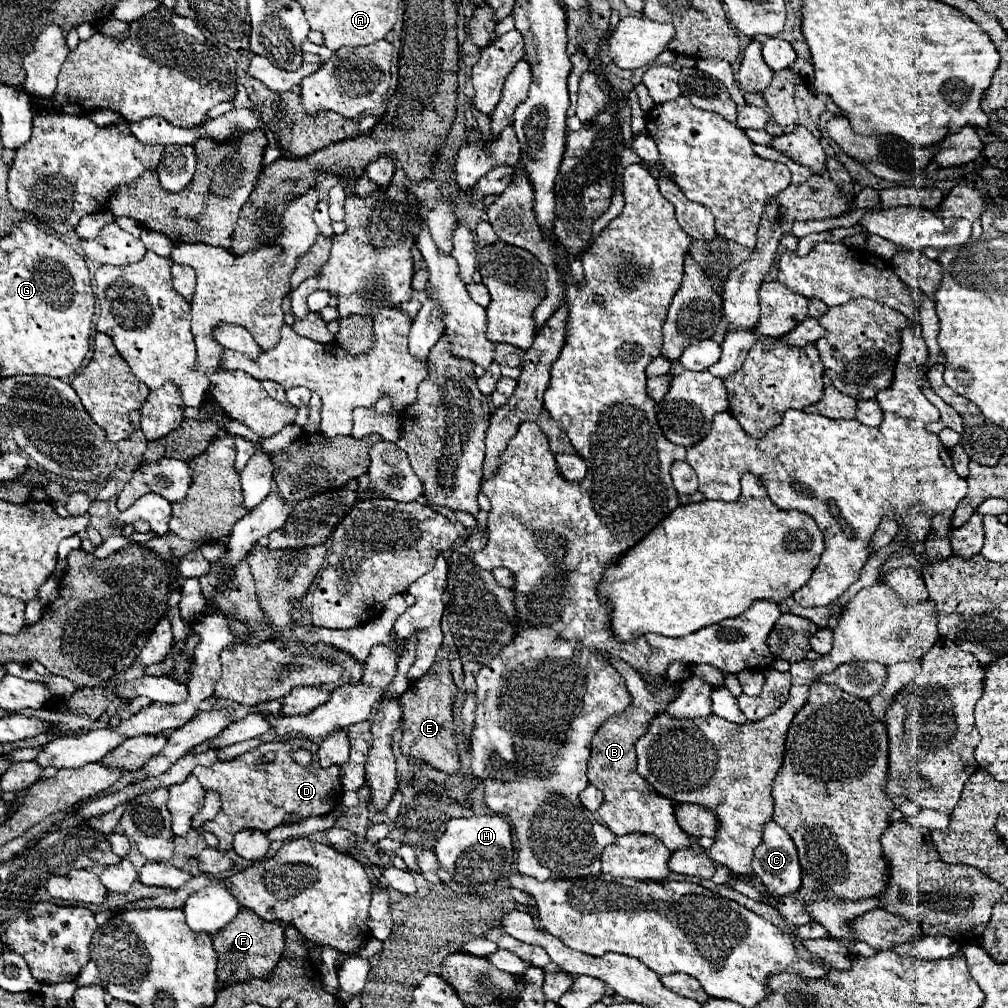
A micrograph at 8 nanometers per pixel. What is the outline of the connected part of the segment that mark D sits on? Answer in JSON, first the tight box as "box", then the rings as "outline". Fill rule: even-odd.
{"box":[195,740,343,852],"outline":[[[285,740],[285,742],[269,742],[261,744],[251,752],[245,752],[229,762],[215,762],[213,766],[195,766],[195,778],[203,788],[217,790],[221,794],[221,810],[215,820],[205,822],[203,830],[213,832],[219,840],[219,850],[227,852],[233,848],[233,836],[245,828],[267,832],[275,826],[283,824],[283,816],[287,812],[295,812],[295,816],[323,816],[333,812],[339,806],[343,796],[341,772],[339,766],[321,768],[317,762],[317,744],[311,740]],[[295,748],[307,748],[313,754],[313,762],[309,766],[301,766],[291,758]],[[265,752],[275,752],[275,760],[271,764],[259,766],[259,758]]]}

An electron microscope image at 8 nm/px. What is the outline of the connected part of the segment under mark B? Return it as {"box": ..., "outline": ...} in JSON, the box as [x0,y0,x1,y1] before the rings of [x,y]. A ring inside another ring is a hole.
{"box":[587,657,691,850],"outline":[[[612,657],[610,659],[613,667],[623,674],[623,678],[627,680],[627,690],[633,698],[631,706],[621,712],[619,716],[611,716],[611,720],[607,720],[599,732],[593,738],[593,748],[591,748],[591,758],[589,758],[589,766],[587,766],[587,778],[589,782],[599,788],[603,792],[603,804],[597,810],[601,820],[617,834],[633,834],[633,832],[641,832],[641,834],[655,834],[669,850],[679,850],[679,848],[689,848],[691,846],[691,838],[679,828],[679,824],[675,824],[675,812],[673,812],[673,802],[659,796],[637,772],[637,756],[635,756],[635,740],[639,736],[643,736],[649,728],[649,722],[655,718],[655,714],[663,712],[667,708],[667,704],[671,700],[675,700],[677,696],[677,688],[679,684],[675,684],[673,688],[653,688],[651,684],[647,684],[635,668],[631,668],[629,664],[623,660]]]}

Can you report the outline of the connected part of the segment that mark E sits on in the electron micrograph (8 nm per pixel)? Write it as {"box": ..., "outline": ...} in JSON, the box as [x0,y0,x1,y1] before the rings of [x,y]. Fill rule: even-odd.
{"box":[399,648,459,774],"outline":[[[441,648],[431,668],[419,680],[415,680],[407,688],[407,692],[399,698],[401,710],[403,710],[403,722],[401,722],[403,754],[415,760],[427,760],[431,766],[447,774],[455,774],[459,770],[459,754],[457,754],[457,744],[453,736],[453,708],[451,708],[455,694],[457,694],[457,686],[451,678],[447,652]]]}

